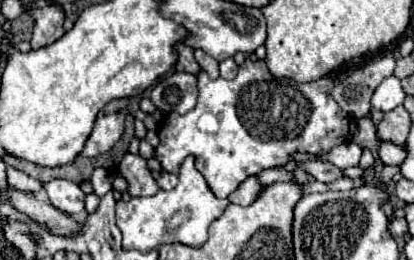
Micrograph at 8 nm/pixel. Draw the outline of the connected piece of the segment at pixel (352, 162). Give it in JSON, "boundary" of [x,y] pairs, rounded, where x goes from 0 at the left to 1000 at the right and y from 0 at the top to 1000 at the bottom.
{"boundary":[[[838,542],[829,558],[814,558],[804,565],[800,581],[790,588],[771,588],[771,596],[751,596],[751,588],[708,588],[703,596],[703,619],[708,627],[727,627],[727,619],[795,619],[804,627],[809,642],[819,650],[833,650],[833,642],[857,642],[872,612],[872,565],[862,565],[857,550]]]}

